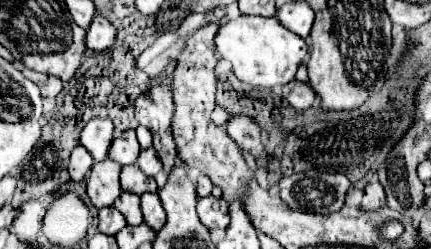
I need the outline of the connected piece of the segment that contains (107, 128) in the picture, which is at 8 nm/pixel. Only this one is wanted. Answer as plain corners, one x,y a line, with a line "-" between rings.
93,116
81,132
81,144
89,150
89,154
97,162
101,162
107,158
107,150
113,138
111,134
113,134
113,122
109,118

